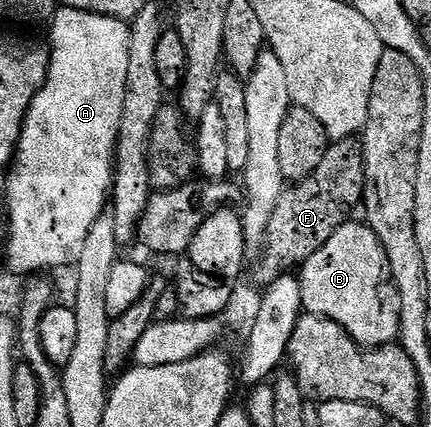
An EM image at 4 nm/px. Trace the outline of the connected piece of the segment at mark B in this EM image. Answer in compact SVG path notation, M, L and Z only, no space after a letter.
M347 222L342 224L312 254L300 268L300 294L302 307L311 316L320 316L331 320L342 327L347 334L363 349L379 348L382 344L393 344L397 341L400 330L400 302L398 288L388 266L388 254L384 254L384 246L380 246L380 238L372 234L372 230L364 222Z

